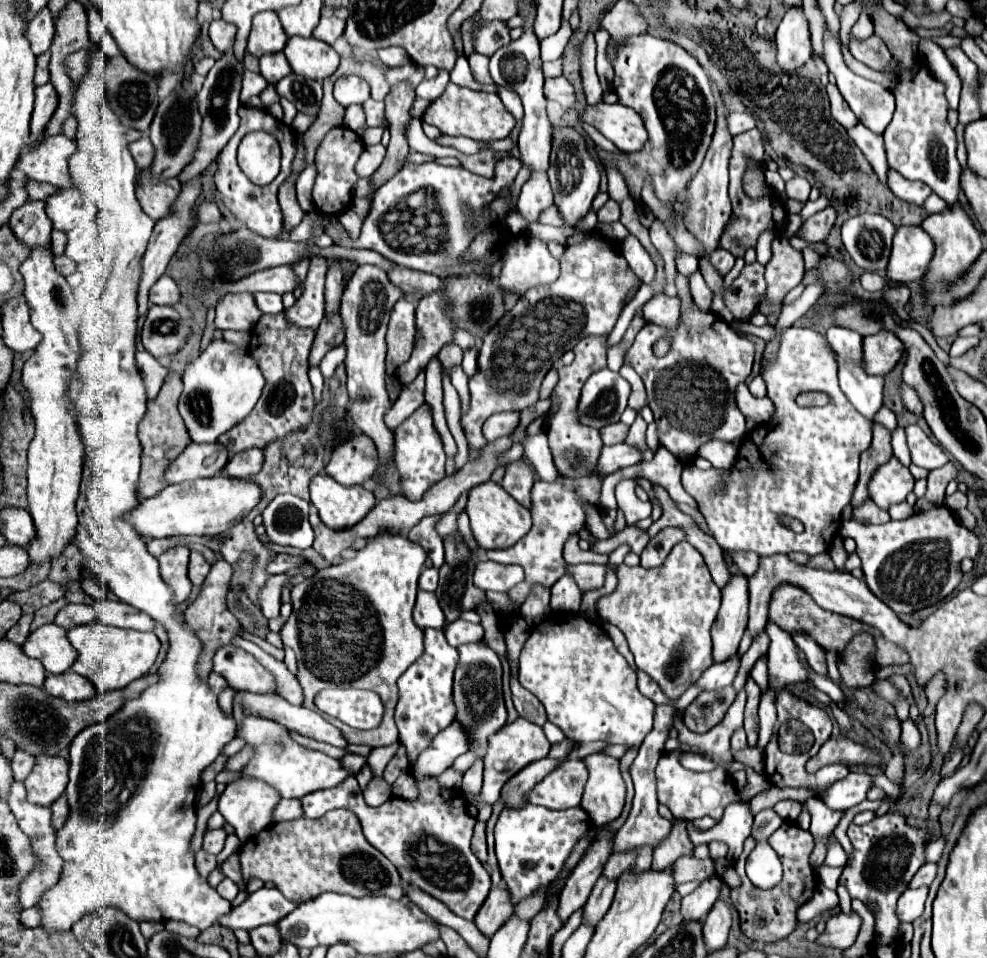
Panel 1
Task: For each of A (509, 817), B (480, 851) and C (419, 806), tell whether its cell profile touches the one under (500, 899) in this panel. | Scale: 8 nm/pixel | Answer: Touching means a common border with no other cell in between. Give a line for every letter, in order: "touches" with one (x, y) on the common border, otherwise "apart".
A: touches (510, 893)
B: apart
C: touches (482, 904)

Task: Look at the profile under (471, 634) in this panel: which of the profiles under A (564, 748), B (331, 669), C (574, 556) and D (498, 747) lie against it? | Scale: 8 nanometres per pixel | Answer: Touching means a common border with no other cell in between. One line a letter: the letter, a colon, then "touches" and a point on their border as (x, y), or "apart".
A: apart
B: apart
C: apart
D: apart

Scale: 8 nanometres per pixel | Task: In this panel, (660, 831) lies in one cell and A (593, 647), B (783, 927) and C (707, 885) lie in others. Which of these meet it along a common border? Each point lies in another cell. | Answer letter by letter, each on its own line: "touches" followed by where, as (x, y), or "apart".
A: touches (652, 726)
B: apart
C: apart

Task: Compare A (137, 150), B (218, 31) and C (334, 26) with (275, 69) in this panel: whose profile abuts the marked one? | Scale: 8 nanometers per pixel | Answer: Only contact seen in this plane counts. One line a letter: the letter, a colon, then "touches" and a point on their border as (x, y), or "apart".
A: apart
B: apart
C: apart

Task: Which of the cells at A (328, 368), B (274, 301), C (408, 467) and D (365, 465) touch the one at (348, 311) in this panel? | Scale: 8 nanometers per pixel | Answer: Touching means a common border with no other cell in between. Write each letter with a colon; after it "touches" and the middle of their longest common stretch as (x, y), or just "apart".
A: touches (345, 352)
B: apart
C: touches (393, 445)
D: touches (376, 449)

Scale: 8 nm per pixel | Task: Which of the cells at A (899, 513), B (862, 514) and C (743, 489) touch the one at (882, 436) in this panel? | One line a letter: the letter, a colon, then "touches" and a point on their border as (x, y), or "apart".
A: apart
B: touches (862, 502)
C: touches (859, 463)

